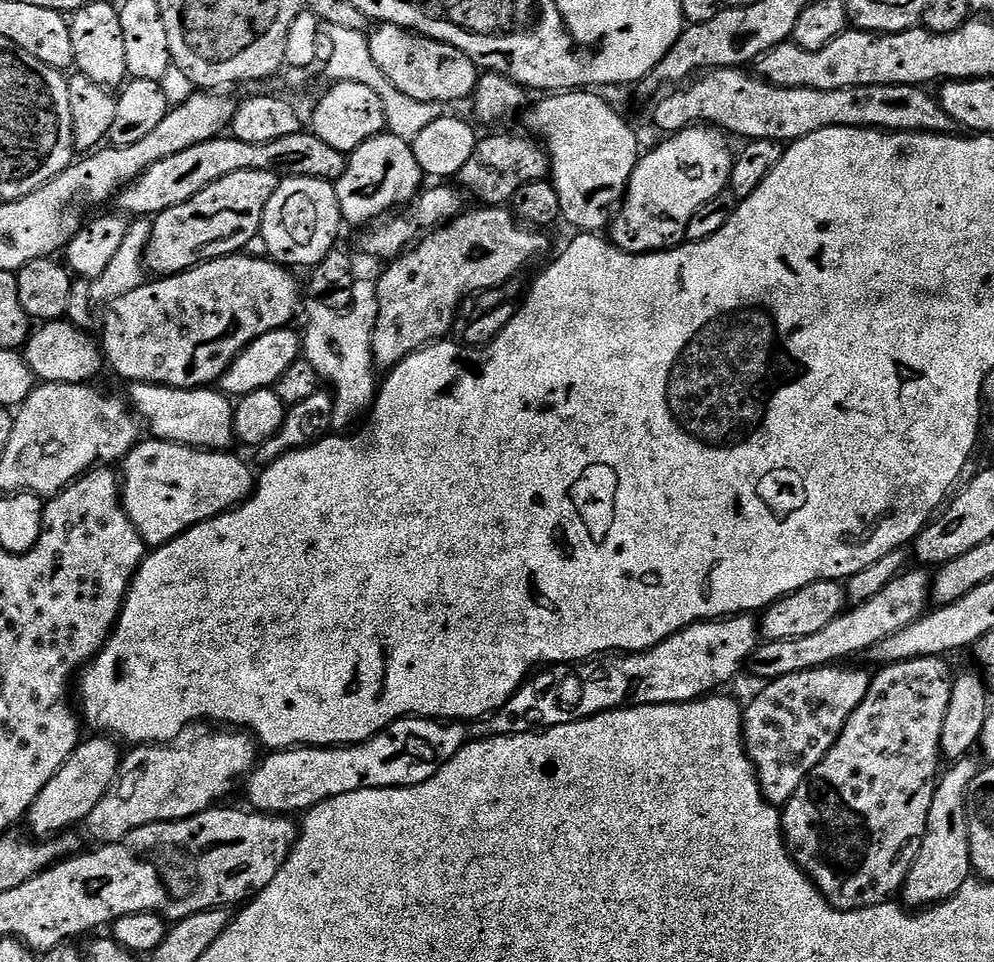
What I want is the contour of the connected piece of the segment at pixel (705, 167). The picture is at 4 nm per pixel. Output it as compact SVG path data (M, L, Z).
M693 126L664 138L657 148L641 155L630 176L628 190L620 202L618 211L610 221L610 242L618 250L631 256L645 256L648 252L666 252L669 248L685 243L690 218L702 210L714 198L725 195L732 173L733 149L728 149L729 137L719 128Z

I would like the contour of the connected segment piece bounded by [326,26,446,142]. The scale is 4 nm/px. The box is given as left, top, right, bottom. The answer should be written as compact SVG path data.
M327 26L326 36L327 47L328 44L332 47L333 54L340 60L348 59L352 63L350 78L354 82L370 86L370 90L374 90L374 94L378 94L378 98L382 98L384 122L391 135L409 142L414 141L418 138L418 134L422 134L422 130L426 130L426 126L430 126L430 122L445 115L445 105L438 102L418 102L418 98L406 98L406 94L402 94L402 90L398 90L398 86L394 86L390 82L390 78L386 78L386 74L382 74L382 70L378 70L378 65L370 55L368 36L365 33L358 30L338 30L338 26Z

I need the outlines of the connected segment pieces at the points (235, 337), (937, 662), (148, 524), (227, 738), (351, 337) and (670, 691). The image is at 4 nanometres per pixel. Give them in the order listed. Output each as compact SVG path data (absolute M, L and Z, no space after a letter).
M237 254L235 256L223 256L217 260L208 260L205 264L199 264L196 268L187 268L185 272L179 272L173 276L161 276L159 278L149 279L147 282L140 284L138 290L130 290L130 294L122 294L122 298L114 298L108 301L103 309L104 321L100 324L100 336L102 341L102 356L108 364L121 376L122 379L128 380L132 384L163 384L166 388L207 388L215 385L221 377L226 374L226 370L231 366L233 360L238 358L238 354L250 342L262 338L262 334L270 334L279 328L289 327L296 316L296 307L302 300L302 288L296 285L296 280L291 276L285 265L276 263L271 258L259 260L256 256L249 254Z
M939 656L918 657L908 661L898 661L895 664L886 664L879 669L880 673L872 676L870 686L866 690L866 698L850 714L838 742L834 742L832 749L814 766L807 778L798 786L794 798L782 808L782 823L784 826L784 843L787 844L792 860L806 873L816 887L826 898L832 908L840 912L853 912L859 908L873 908L879 904L889 903L892 896L903 889L906 878L914 866L914 858L918 858L918 850L922 850L922 838L926 834L926 826L932 820L930 806L934 801L934 794L938 777L941 775L942 757L940 743L942 742L942 726L945 725L946 712L949 709L954 671L947 664L948 660Z
M148 438L124 457L124 512L145 545L168 544L195 524L232 511L252 495L254 472L252 476L251 470L232 454L228 450L209 452L187 448L185 444L169 444L167 440Z
M216 730L209 736L200 736L193 744L184 745L184 742L175 746L136 746L132 752L123 757L120 765L120 775L112 783L112 789L94 806L88 815L86 827L94 839L100 840L101 845L116 844L130 835L136 828L147 824L157 824L167 820L185 820L197 816L207 808L217 807L220 800L232 788L236 779L247 777L248 773L256 767L258 744L249 733L243 730Z
M357 279L352 291L351 305L342 312L325 311L324 317L302 336L302 352L314 366L321 381L328 380L334 402L332 426L336 430L348 430L352 423L363 417L376 402L378 391L377 369L372 359L372 335L378 318L378 290L376 280Z
M741 614L692 624L644 652L605 654L573 665L558 664L533 675L527 687L475 725L475 735L491 738L543 732L545 728L578 722L615 708L702 700L727 689L724 687L743 668L745 671L757 647L757 621L751 615Z

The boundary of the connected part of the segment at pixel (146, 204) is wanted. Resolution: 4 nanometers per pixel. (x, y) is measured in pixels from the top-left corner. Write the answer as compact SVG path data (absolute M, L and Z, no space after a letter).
M301 130L298 134L290 134L290 138L278 138L278 142L265 144L217 138L210 142L198 142L198 146L182 150L182 154L170 154L170 158L162 158L162 162L154 162L154 166L146 169L115 197L114 204L129 217L155 218L174 206L182 206L182 202L190 202L194 194L202 194L206 186L214 186L214 182L226 178L226 174L262 170L274 172L281 178L297 176L335 182L342 178L347 165L348 156L345 153L334 150L334 146L326 146L326 142L310 130Z

